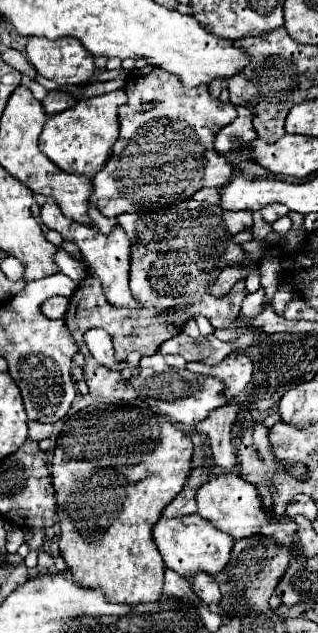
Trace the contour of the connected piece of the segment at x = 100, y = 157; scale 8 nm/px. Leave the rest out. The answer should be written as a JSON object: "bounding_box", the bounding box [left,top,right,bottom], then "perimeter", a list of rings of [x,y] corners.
{"bounding_box":[38,89,126,177],"perimeter":[[[118,89],[106,95],[82,99],[74,107],[48,117],[38,139],[42,153],[66,173],[94,177],[104,167],[112,153],[112,145],[118,139],[118,107],[122,103],[126,103],[126,93],[124,89]]]}

